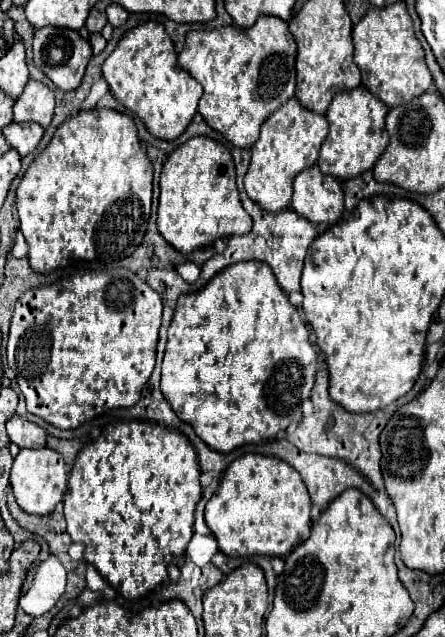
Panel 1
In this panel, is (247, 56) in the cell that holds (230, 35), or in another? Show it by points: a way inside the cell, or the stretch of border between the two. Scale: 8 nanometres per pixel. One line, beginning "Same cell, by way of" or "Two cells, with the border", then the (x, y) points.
Same cell, by way of (239, 45)

